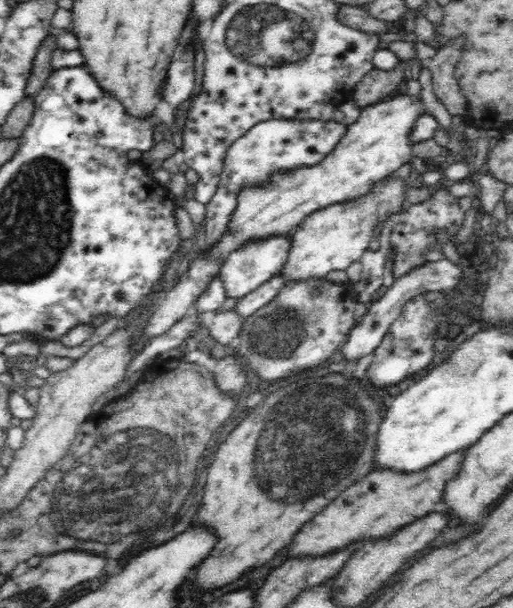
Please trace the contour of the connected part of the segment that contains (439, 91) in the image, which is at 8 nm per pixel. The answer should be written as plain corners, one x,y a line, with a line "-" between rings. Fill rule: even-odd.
464,38
438,50
433,59
425,63
432,75
432,91
447,107
452,116
467,114
467,101
455,79
457,62
461,59

